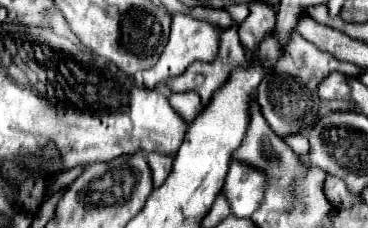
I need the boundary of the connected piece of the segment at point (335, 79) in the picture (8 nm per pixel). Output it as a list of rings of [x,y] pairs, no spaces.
[[[332,72],[328,74],[328,78],[324,78],[324,82],[320,82],[318,86],[318,96],[322,100],[348,100],[350,98],[350,88],[346,84],[346,76],[342,72]]]

